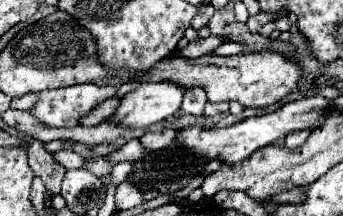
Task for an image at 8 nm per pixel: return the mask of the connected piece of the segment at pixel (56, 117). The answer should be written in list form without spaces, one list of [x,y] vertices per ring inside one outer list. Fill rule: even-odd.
[[[77,84],[57,90],[43,90],[41,100],[31,110],[43,124],[55,128],[73,128],[79,124],[79,118],[99,102],[115,96],[117,86],[93,86],[93,84]]]

